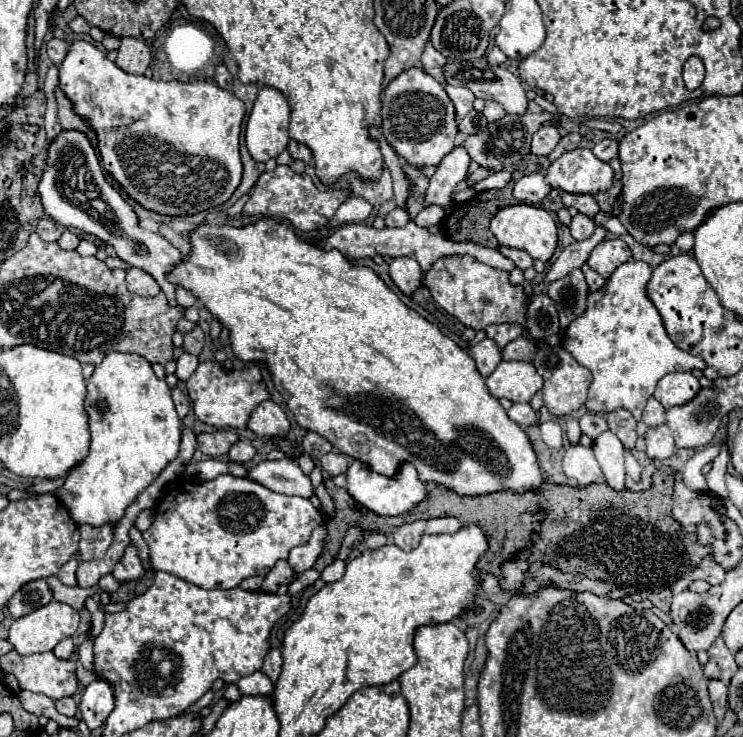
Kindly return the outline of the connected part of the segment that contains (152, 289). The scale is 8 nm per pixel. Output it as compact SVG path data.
M128 269L128 275L126 275L126 283L128 283L128 289L136 295L142 295L142 297L154 297L160 293L160 287L156 283L156 279L142 271L142 269Z

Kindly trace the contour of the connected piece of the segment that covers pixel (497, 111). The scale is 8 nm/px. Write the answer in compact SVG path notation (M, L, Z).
M486 101L482 113L486 115L488 121L498 121L506 111L504 111L504 107L502 107L500 103L496 103L496 101Z

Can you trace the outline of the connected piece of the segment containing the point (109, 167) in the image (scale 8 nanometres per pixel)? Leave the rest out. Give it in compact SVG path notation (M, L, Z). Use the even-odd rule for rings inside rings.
M74 41L60 65L60 89L70 99L74 113L84 117L94 129L104 169L140 207L160 215L186 217L220 207L238 189L242 181L238 139L244 119L244 103L216 83L166 83L144 75L130 75L92 43Z

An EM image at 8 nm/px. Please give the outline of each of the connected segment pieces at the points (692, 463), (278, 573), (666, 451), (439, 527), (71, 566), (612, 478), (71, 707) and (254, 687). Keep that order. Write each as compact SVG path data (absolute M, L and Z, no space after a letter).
M708 445L706 449L698 451L692 459L686 461L684 469L682 469L682 481L684 485L690 489L690 491L696 491L696 493L704 493L708 487L706 487L706 479L702 475L702 467L706 463L712 463L718 453L720 453L720 447L722 445Z
M278 561L278 563L270 569L270 573L266 575L266 579L264 579L264 583L262 583L262 591L266 591L266 593L276 593L276 589L278 589L280 585L290 583L292 579L294 579L294 571L292 571L292 567L288 565L288 561Z
M666 425L650 427L646 433L646 453L650 459L668 459L676 453L672 431Z
M440 517L426 521L426 533L456 533L462 523L454 517Z
M76 553L76 555L58 571L58 579L60 579L64 585L70 585L70 587L78 585L78 583L76 583L76 567L78 567L78 563L80 563L80 553Z
M604 431L600 437L592 443L596 461L602 467L602 473L606 477L606 483L614 489L624 489L624 447L620 439L612 431Z
M64 697L64 699L58 699L56 701L56 709L62 713L62 715L66 715L66 717L74 717L76 715L76 701L72 699L72 697Z
M256 671L250 677L242 677L238 681L238 689L242 695L270 695L274 691L274 685L266 673Z

